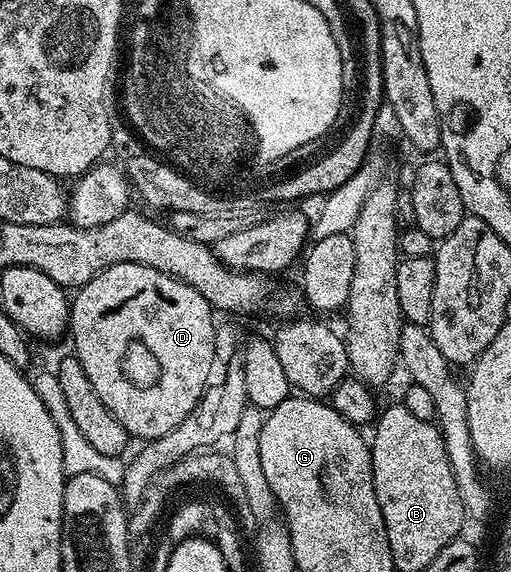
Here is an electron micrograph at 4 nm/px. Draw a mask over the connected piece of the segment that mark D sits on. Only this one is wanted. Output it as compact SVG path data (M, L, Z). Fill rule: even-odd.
M119 263L98 273L90 282L79 288L75 295L70 303L70 336L72 335L72 343L76 346L74 354L78 361L82 361L82 369L86 369L86 377L90 377L90 385L94 385L94 393L98 393L98 397L102 397L102 405L106 405L106 409L110 409L110 413L114 413L114 417L118 417L118 421L122 421L122 425L128 430L129 436L133 440L157 439L170 433L170 429L182 425L182 421L186 421L186 417L192 412L194 405L198 405L198 401L203 397L204 388L210 382L210 361L214 361L217 320L212 319L214 308L206 301L206 297L202 297L202 293L198 293L198 289L194 289L166 273L158 273L158 269L150 269L146 265L134 265L133 263Z

